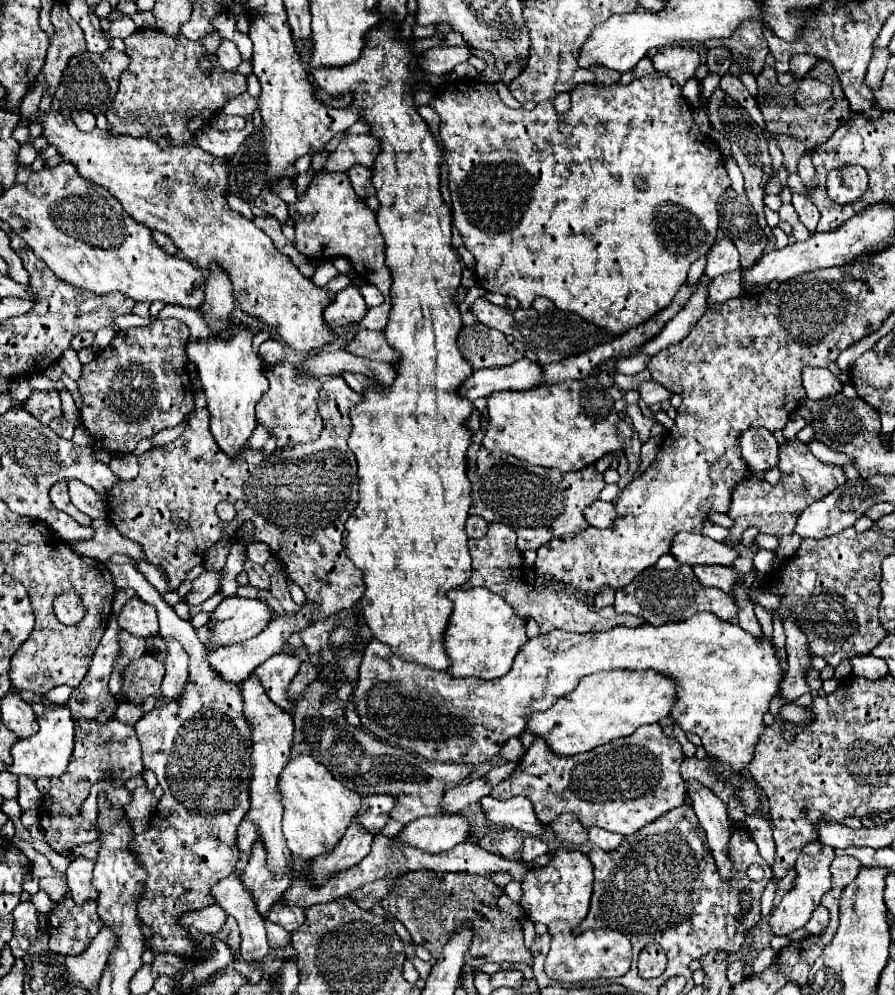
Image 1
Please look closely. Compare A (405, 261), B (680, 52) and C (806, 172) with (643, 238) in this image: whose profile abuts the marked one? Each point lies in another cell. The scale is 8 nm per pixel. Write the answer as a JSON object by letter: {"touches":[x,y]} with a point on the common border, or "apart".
{"A":{"touches":[451,215]},"B":{"touches":[673,80]},"C":"apart"}

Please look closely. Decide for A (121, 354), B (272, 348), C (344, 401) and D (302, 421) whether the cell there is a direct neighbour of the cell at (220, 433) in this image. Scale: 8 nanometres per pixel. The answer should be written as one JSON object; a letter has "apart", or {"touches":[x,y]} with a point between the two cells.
{"A":{"touches":[186,352]},"B":{"touches":[260,357]},"C":{"touches":[216,440]},"D":{"touches":[262,394]}}

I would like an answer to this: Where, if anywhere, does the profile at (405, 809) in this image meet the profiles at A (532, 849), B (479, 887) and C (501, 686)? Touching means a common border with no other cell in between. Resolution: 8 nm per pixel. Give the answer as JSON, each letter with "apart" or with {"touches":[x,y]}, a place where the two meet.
{"A":"apart","B":"apart","C":{"touches":[409,751]}}

